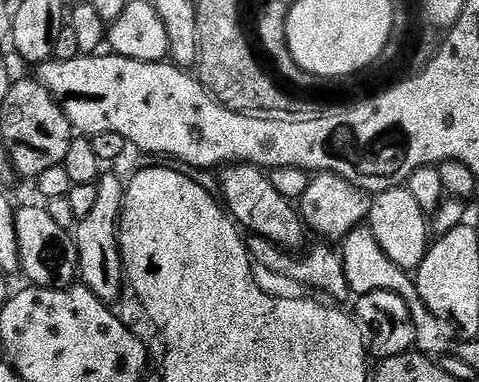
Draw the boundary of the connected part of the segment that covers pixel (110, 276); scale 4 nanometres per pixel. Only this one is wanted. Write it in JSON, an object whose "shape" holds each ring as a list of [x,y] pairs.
{"shape":[[[109,172],[103,173],[97,183],[95,207],[88,216],[79,219],[74,228],[78,250],[79,279],[98,299],[107,304],[115,303],[124,290],[121,246],[118,243],[118,219],[121,218],[125,185]]]}

